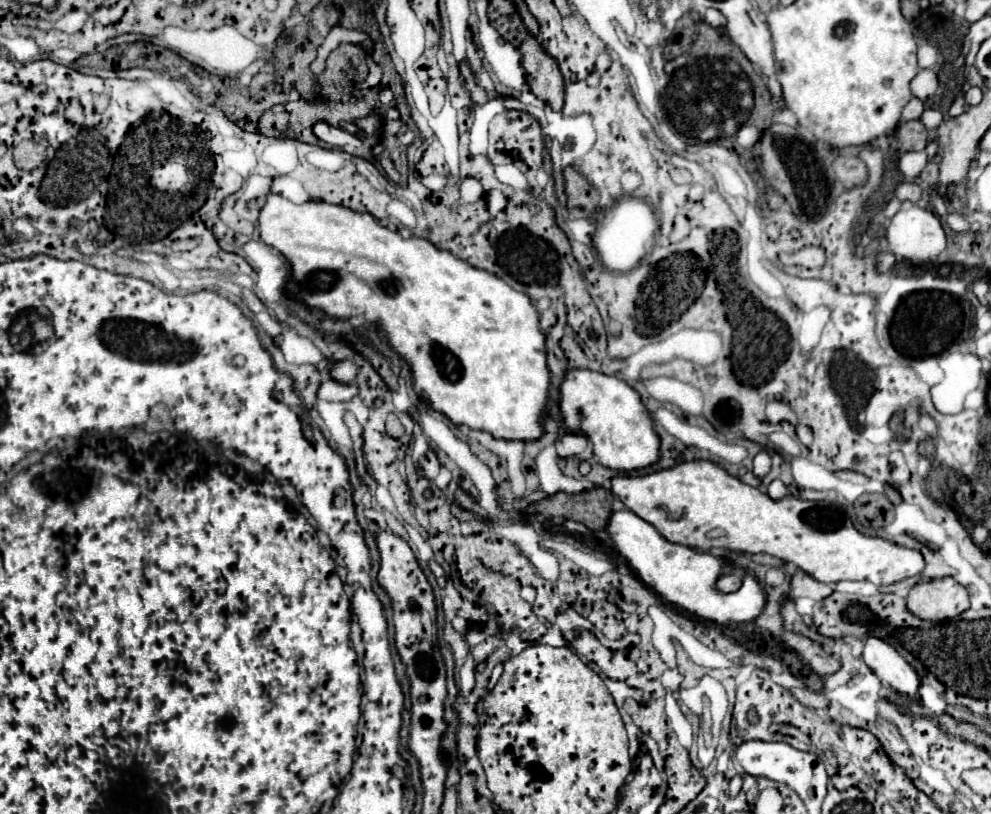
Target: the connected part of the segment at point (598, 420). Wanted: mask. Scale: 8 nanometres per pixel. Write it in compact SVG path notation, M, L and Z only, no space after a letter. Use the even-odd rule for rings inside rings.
M572 368L560 382L558 410L570 432L584 434L592 442L598 462L612 470L646 468L658 460L660 440L640 396L624 380L588 368ZM578 412L578 418L574 414Z

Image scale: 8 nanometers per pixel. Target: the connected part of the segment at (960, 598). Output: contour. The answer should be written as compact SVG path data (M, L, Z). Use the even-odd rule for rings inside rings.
M954 578L918 582L908 598L908 610L920 620L946 620L962 614L970 606L970 596Z

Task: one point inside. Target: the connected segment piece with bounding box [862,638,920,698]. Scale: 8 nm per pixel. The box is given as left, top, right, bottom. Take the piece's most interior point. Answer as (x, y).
(893, 671)

